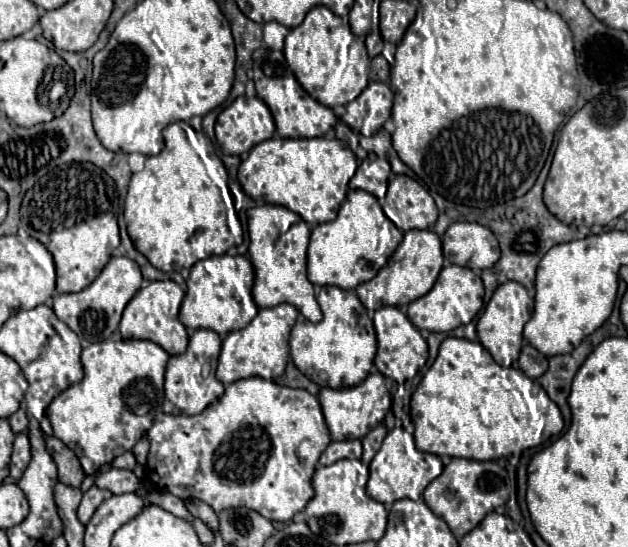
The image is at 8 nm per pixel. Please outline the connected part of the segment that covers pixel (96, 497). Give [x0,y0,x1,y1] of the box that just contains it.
[77,485,107,525]

